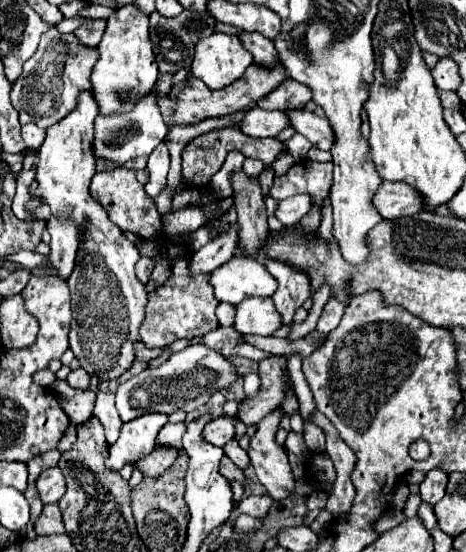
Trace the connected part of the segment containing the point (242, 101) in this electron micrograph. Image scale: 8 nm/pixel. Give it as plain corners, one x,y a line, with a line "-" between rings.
252,64
248,68
248,72
244,72
244,76
240,80
236,80
236,84
230,84
228,88
210,90
210,88
206,88
206,84
202,80
196,80
192,74
188,74
186,76
186,86
178,92
176,100
170,100
168,94
156,94
156,98
158,98
160,112
164,116
164,122
168,126
176,126
176,124
196,124
196,122
202,122
206,118
222,118
222,116
234,114
234,112
246,108
250,102
258,102
268,92
272,92
284,78
286,78
286,72
284,72
282,66
262,68
258,64

